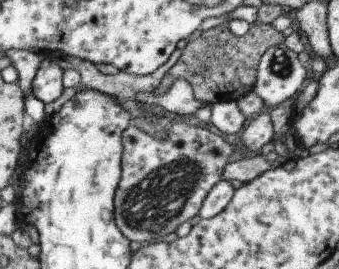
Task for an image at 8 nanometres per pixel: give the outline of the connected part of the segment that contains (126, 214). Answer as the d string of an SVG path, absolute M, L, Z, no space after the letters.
M134 121L122 132L120 178L113 196L113 219L121 235L133 245L175 239L177 225L198 214L207 192L221 177L223 165L233 159L234 145L210 127L193 127L181 121L167 123L163 141L143 133Z

